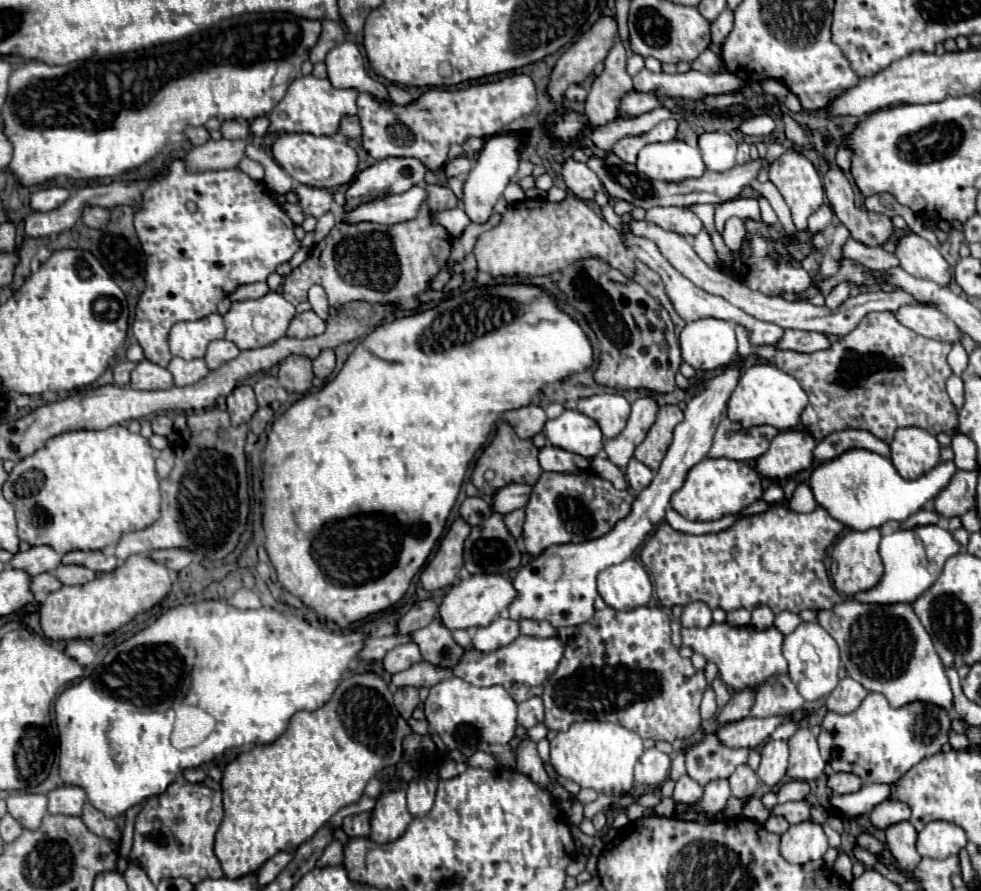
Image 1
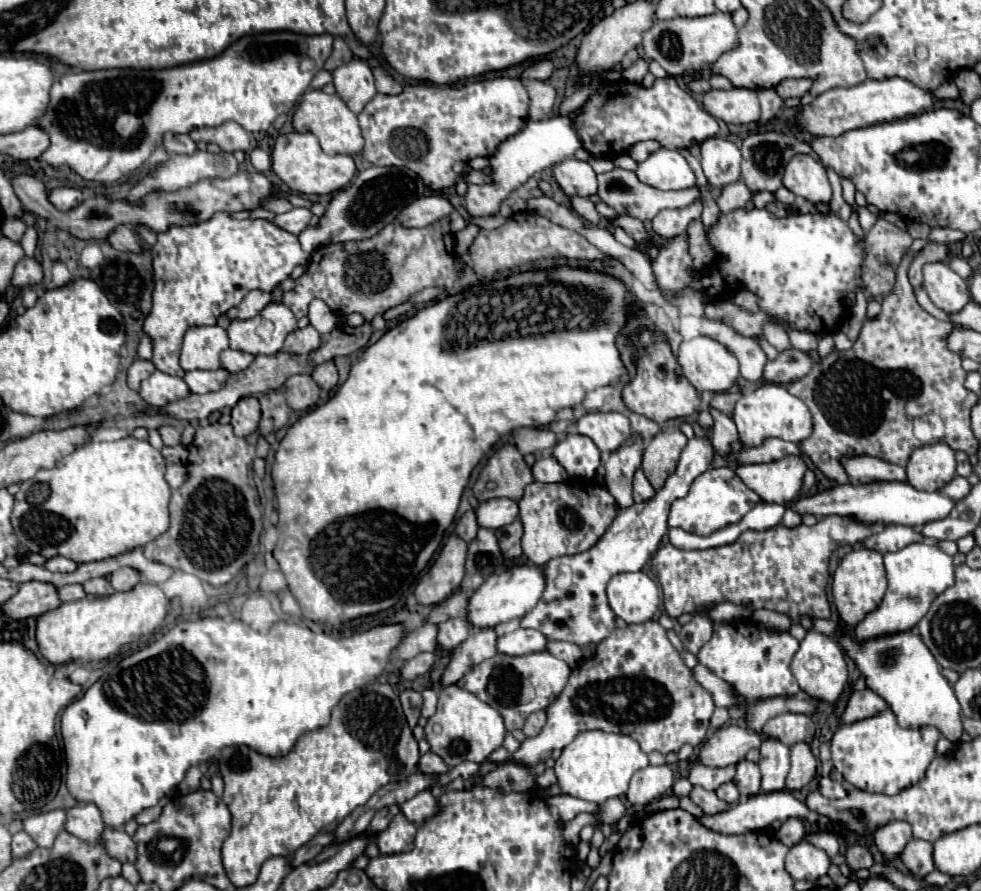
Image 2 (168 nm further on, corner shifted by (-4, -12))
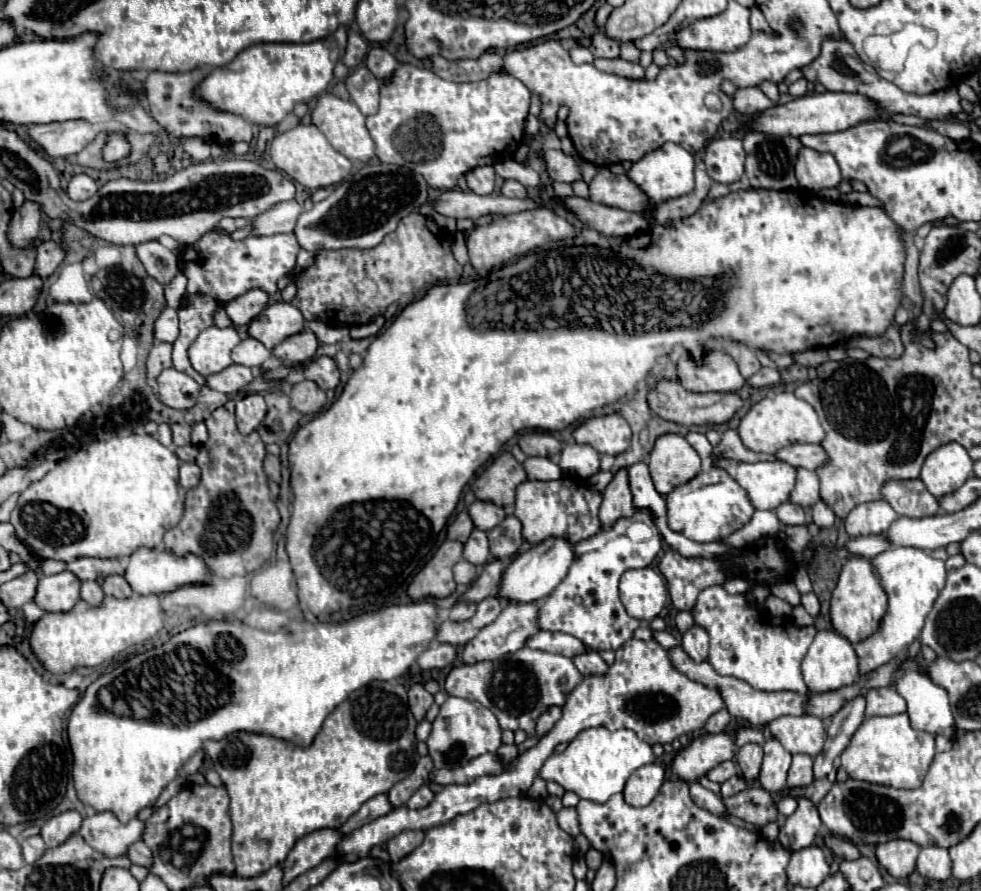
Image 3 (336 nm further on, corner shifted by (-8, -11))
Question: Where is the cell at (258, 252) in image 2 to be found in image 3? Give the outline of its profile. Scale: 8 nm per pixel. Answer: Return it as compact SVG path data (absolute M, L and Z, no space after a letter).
M211 229L207 235L197 239L193 245L185 245L183 253L179 255L179 269L185 275L185 267L201 267L203 275L197 281L189 281L187 277L187 293L185 303L179 307L179 337L173 343L173 367L181 373L193 377L203 393L207 391L203 377L191 367L187 359L187 349L195 341L195 337L213 325L213 315L219 305L227 305L231 299L247 293L249 289L263 289L269 295L277 291L277 281L283 275L289 275L295 269L295 259L299 253L299 243L295 233L279 233L279 235L249 235L241 241L231 239L229 233Z

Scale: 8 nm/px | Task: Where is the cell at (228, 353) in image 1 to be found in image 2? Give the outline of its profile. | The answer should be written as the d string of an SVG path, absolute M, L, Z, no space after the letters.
M227 348L227 350L221 352L221 366L231 374L245 370L253 360L255 360L253 354L247 354L247 352L241 352L241 350Z

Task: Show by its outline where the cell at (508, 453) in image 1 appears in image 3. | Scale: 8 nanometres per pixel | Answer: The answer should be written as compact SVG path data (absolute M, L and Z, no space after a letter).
M501 453L471 485L473 493L481 501L493 501L495 505L509 507L515 503L517 487L527 481L523 465L509 453Z

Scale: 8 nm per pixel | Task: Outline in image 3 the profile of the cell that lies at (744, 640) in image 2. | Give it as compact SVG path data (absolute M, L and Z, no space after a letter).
M713 585L701 591L697 605L691 613L695 617L695 625L703 627L711 637L707 661L719 675L743 679L759 691L807 691L799 665L809 645L813 643L813 637L817 633L815 627L795 627L795 623L789 617L771 617L767 611L751 605L745 595L729 595L721 585Z

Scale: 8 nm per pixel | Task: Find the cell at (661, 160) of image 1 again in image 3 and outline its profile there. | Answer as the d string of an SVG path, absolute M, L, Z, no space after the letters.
M665 143L661 149L647 153L643 159L635 161L627 175L649 195L653 203L663 203L667 199L675 199L687 195L695 187L695 161L689 151L675 143Z

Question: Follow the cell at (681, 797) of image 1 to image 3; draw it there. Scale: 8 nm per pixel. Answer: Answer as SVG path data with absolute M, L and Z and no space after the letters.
M749 787L737 795L723 797L723 803L729 815L739 817L755 827L763 827L769 821L777 821L779 817L771 793L763 791L761 787Z

